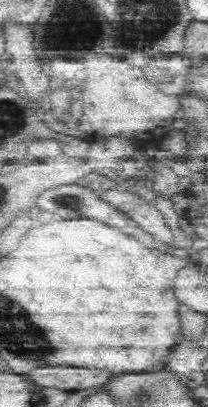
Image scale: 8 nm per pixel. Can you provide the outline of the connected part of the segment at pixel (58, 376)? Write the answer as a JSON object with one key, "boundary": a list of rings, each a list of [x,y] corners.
{"boundary":[[[38,368],[31,370],[26,379],[42,388],[57,388],[65,391],[88,390],[110,381],[106,370],[88,368]]]}

